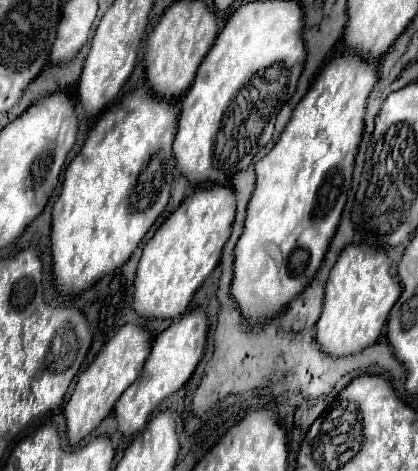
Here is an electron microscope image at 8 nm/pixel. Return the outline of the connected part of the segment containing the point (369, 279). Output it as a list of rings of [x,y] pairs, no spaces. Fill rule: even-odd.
[[[357,244],[341,250],[325,284],[323,312],[317,320],[317,344],[329,356],[349,356],[377,342],[389,310],[401,294],[401,284],[391,276],[391,262],[383,250]]]

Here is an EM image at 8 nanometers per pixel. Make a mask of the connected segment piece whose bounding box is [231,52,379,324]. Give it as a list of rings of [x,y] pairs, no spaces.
[[[343,52],[327,62],[311,84],[309,92],[293,110],[293,116],[273,150],[261,158],[261,162],[257,162],[255,192],[247,206],[245,230],[235,246],[235,274],[231,284],[231,294],[249,322],[257,324],[275,316],[297,294],[301,294],[301,290],[319,270],[327,246],[337,230],[343,206],[347,202],[347,192],[351,190],[353,164],[363,136],[367,98],[377,80],[377,66],[359,54]]]

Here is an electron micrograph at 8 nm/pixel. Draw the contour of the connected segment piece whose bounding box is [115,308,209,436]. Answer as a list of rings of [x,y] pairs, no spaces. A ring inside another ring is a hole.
[[[193,308],[191,312],[187,312],[181,320],[177,320],[175,324],[171,324],[165,332],[161,332],[155,342],[153,342],[153,350],[143,366],[141,376],[121,394],[121,398],[115,404],[115,418],[119,422],[119,430],[125,436],[133,436],[139,434],[147,420],[151,418],[151,414],[155,412],[155,408],[173,392],[177,392],[193,374],[193,370],[197,368],[203,350],[205,350],[205,338],[207,338],[207,314],[203,308]]]

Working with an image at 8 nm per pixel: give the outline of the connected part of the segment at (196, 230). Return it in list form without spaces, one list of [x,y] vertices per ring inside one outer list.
[[[227,186],[201,188],[201,190],[195,190],[191,196],[187,196],[181,202],[181,206],[159,226],[155,236],[145,244],[143,256],[137,266],[135,296],[133,296],[133,308],[137,310],[137,314],[147,318],[175,318],[185,312],[191,296],[203,284],[203,280],[213,272],[213,268],[221,258],[221,250],[231,234],[235,204],[237,204],[237,198],[233,190]]]

